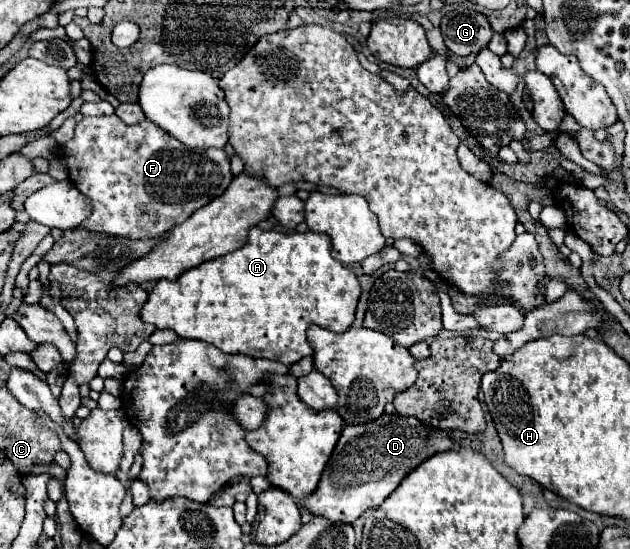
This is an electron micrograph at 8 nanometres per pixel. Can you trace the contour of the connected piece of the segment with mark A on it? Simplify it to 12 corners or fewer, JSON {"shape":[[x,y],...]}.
{"shape":[[252,227],[158,281],[140,315],[292,365],[360,283],[330,237]]}

